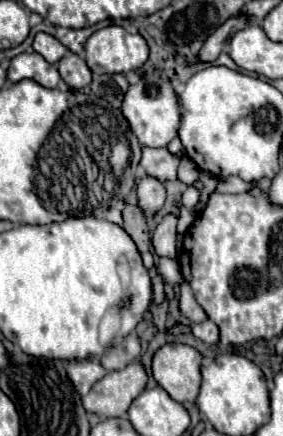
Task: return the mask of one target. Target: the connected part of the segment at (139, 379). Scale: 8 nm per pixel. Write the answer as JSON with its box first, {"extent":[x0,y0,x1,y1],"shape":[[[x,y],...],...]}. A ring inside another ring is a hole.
{"extent":[83,362,147,418],"shape":[[[131,362],[123,370],[107,372],[87,396],[83,406],[87,412],[95,412],[103,418],[125,416],[131,402],[143,392],[147,384],[147,372],[141,362]]]}

